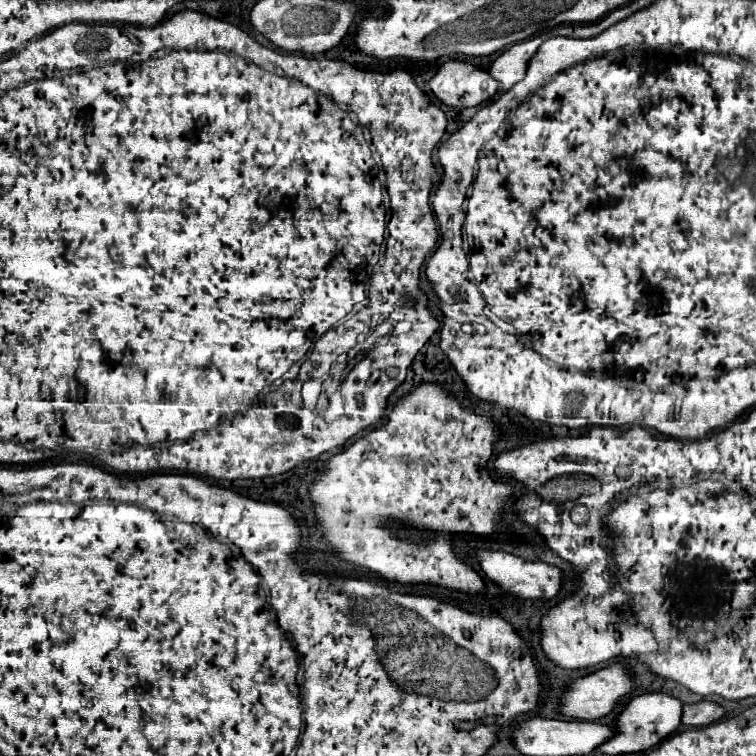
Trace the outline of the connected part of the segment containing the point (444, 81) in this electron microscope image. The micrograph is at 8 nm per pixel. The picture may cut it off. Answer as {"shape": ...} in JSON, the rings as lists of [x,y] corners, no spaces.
{"shape":[[[465,60],[443,62],[429,86],[443,104],[453,108],[479,106],[499,90],[499,82],[493,80],[487,68]]]}

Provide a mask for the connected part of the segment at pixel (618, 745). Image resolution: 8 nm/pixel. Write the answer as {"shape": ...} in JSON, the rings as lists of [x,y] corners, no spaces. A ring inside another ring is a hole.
{"shape":[[[653,692],[653,694],[635,696],[617,718],[619,734],[613,736],[613,740],[605,742],[599,750],[605,754],[631,754],[631,752],[643,752],[643,750],[655,748],[681,726],[681,718],[683,718],[683,704],[681,700],[669,694]]]}

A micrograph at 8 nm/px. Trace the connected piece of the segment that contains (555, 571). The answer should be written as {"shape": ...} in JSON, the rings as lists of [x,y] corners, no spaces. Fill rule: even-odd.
{"shape":[[[481,550],[481,552],[477,552],[477,558],[481,562],[481,570],[493,582],[497,582],[505,590],[513,592],[515,596],[531,598],[531,600],[537,600],[537,598],[551,600],[563,590],[563,584],[565,584],[563,570],[559,570],[557,566],[551,566],[551,564],[545,564],[545,562],[525,562],[523,558],[519,558],[515,554],[509,554],[509,552],[503,552],[503,550],[497,550],[497,552]]]}

